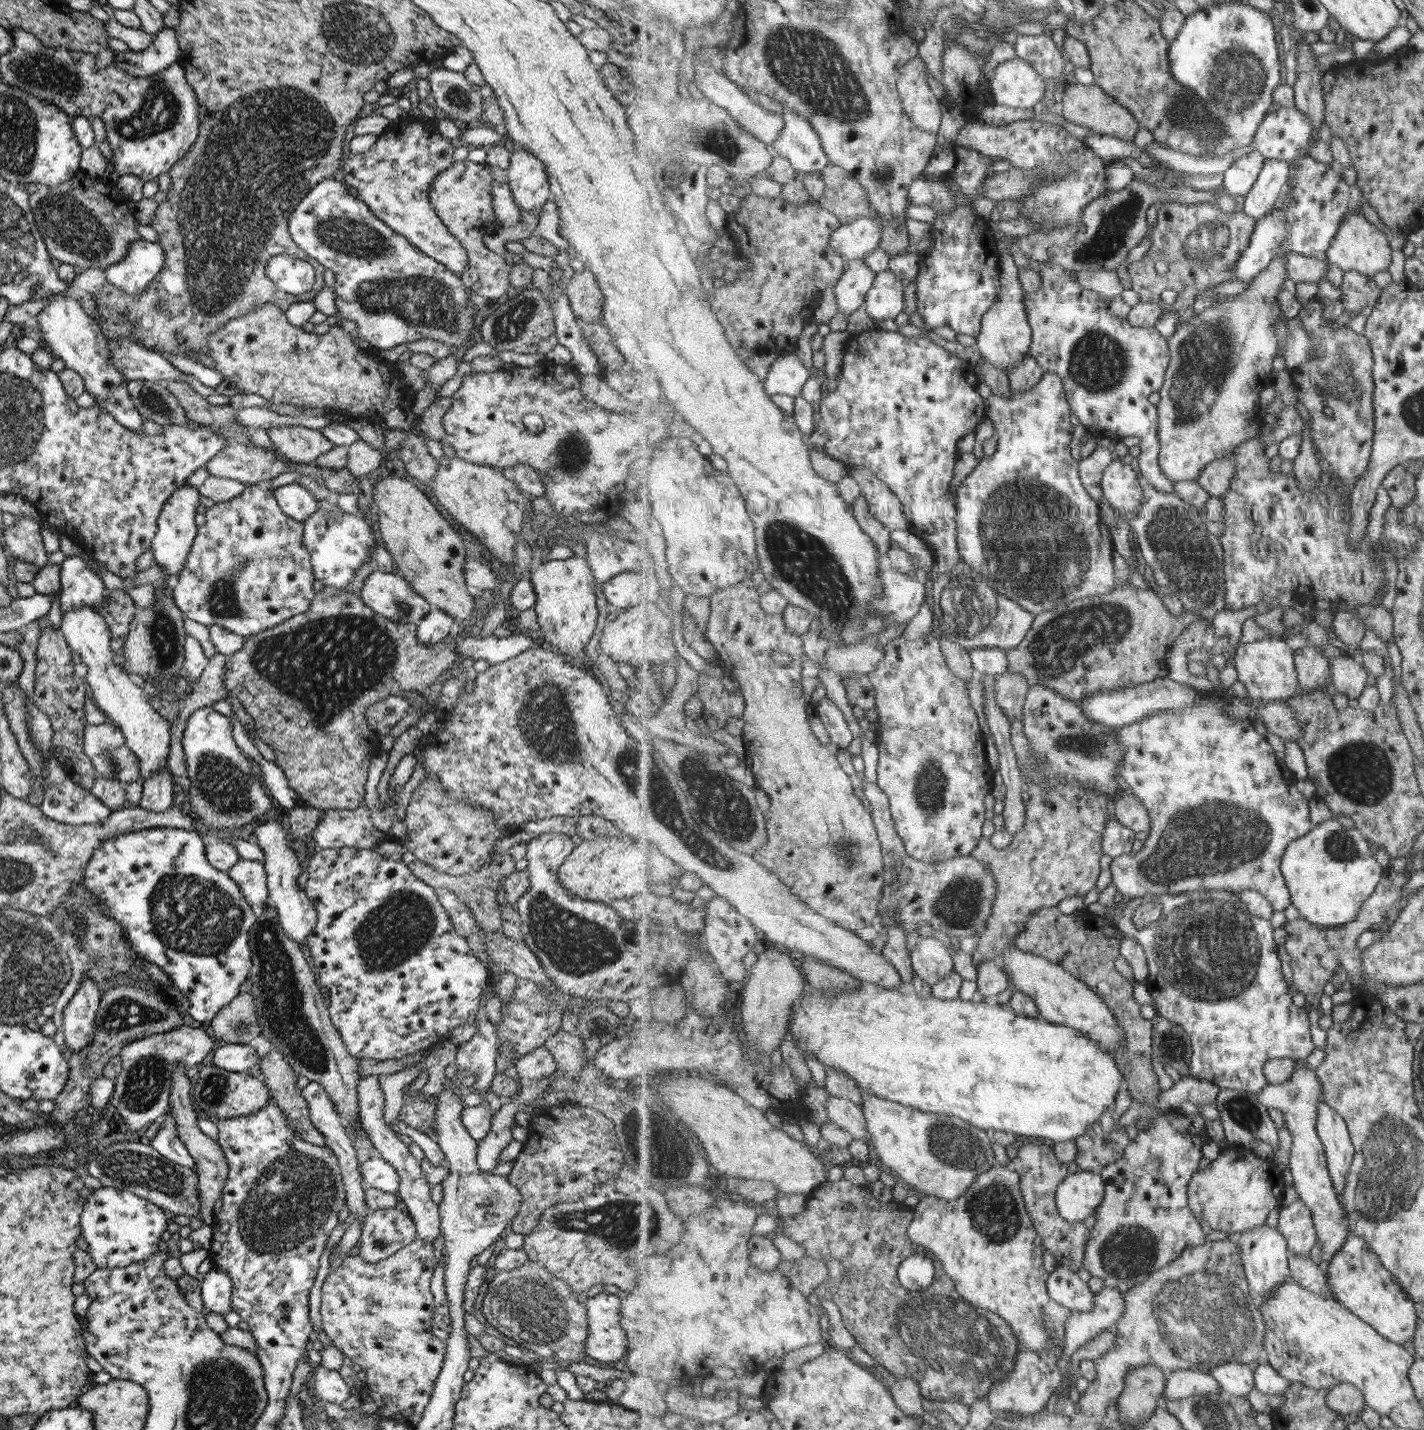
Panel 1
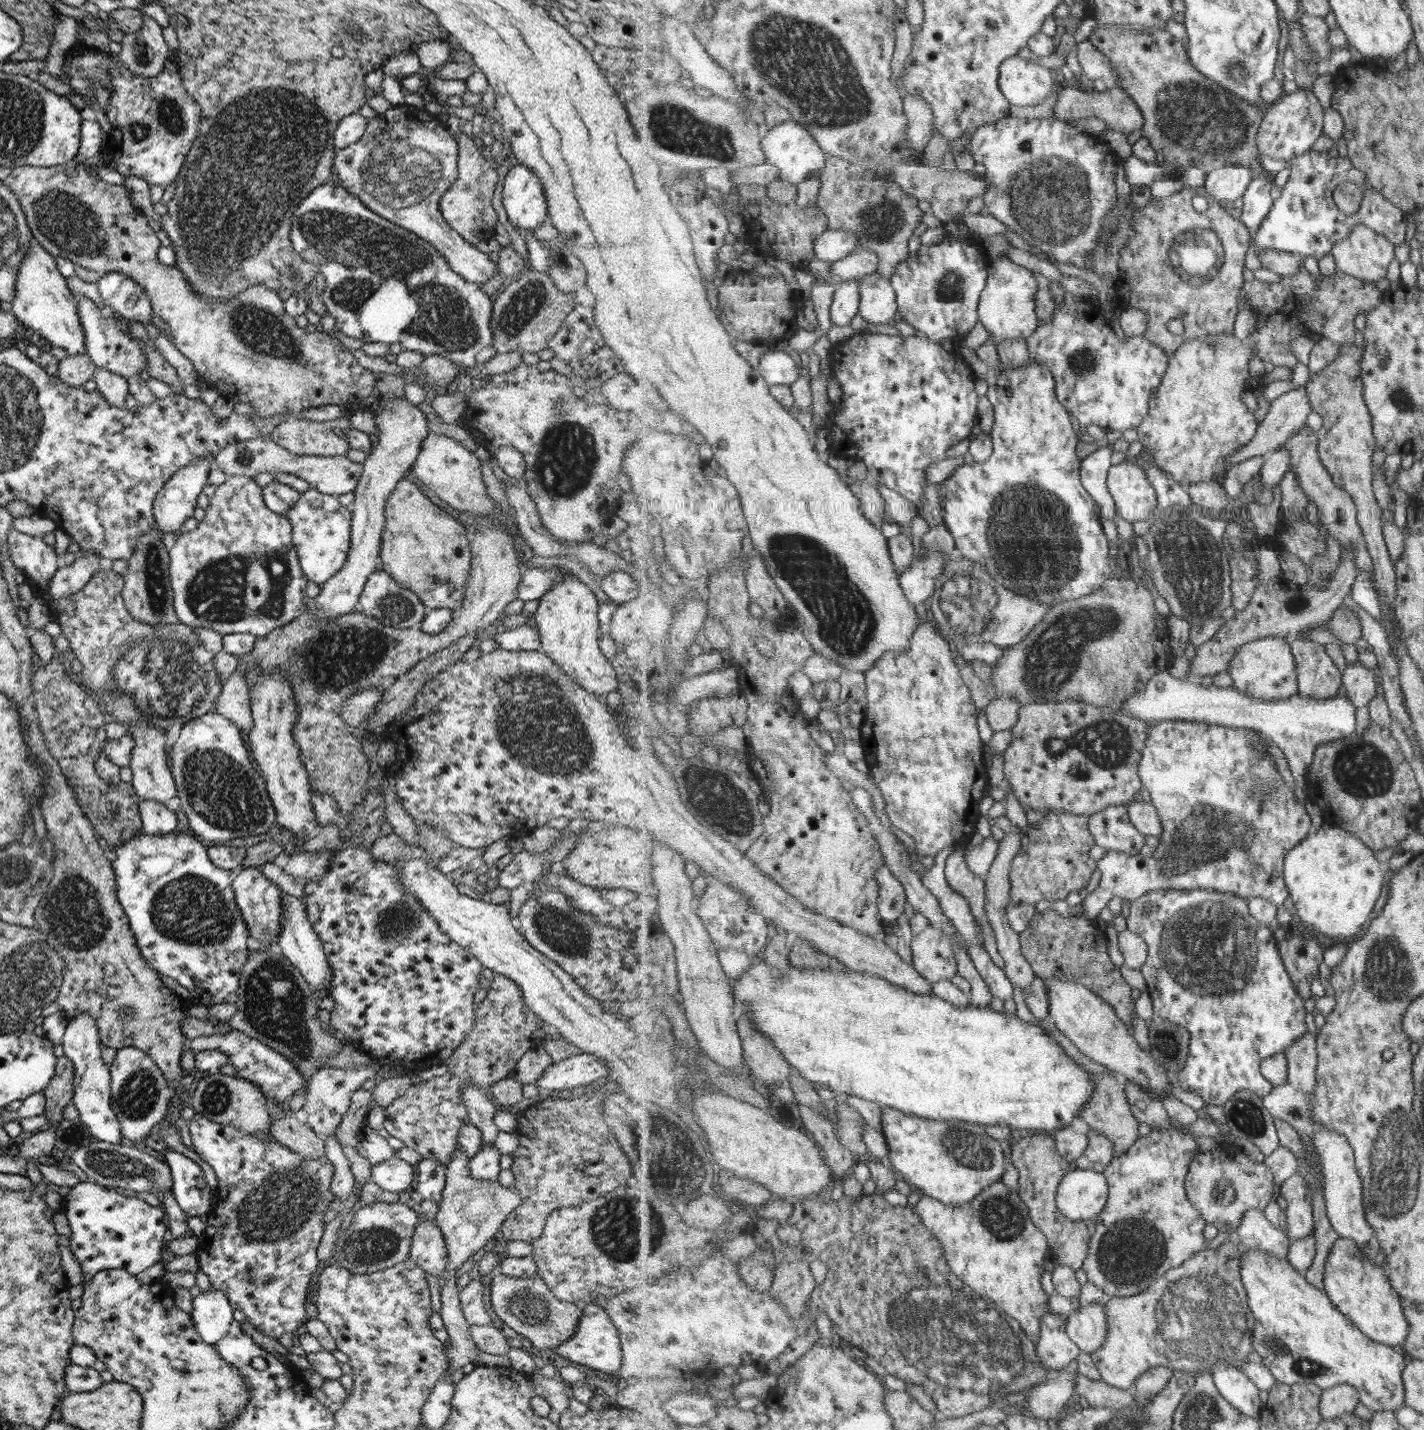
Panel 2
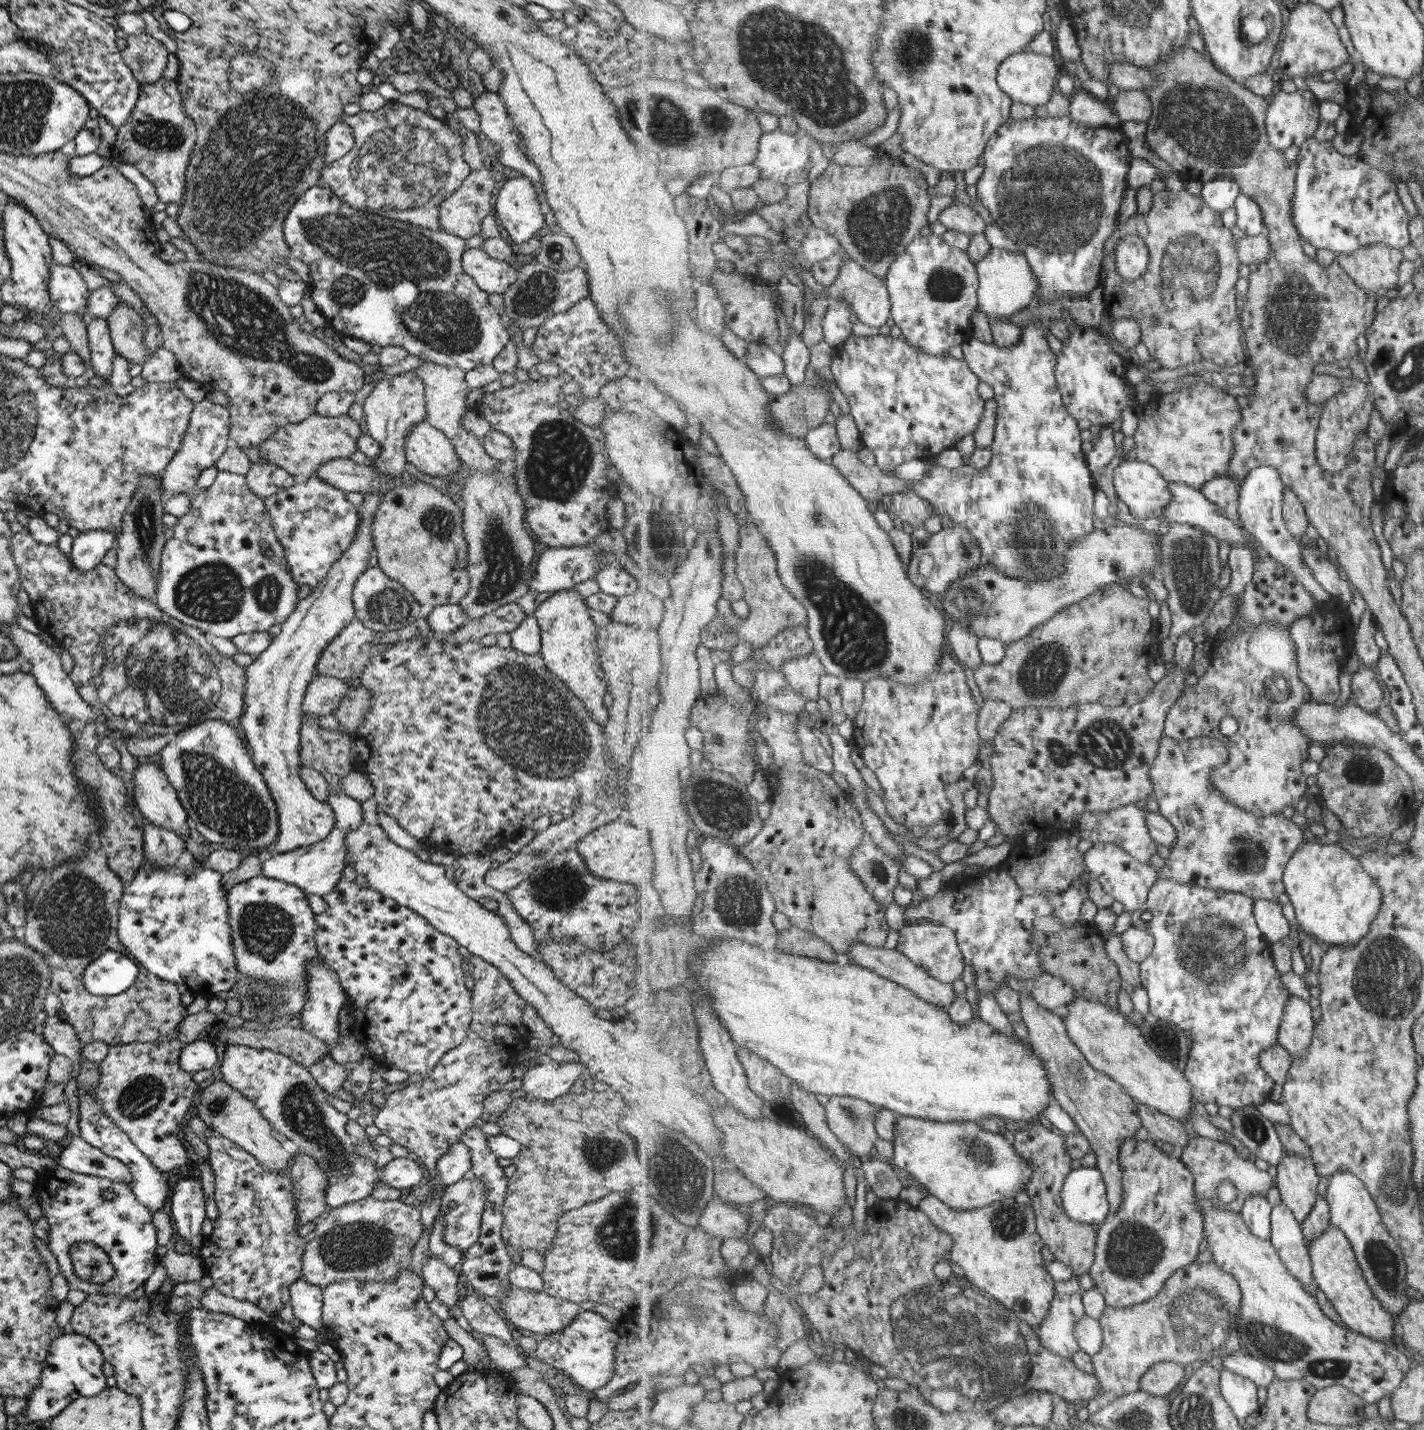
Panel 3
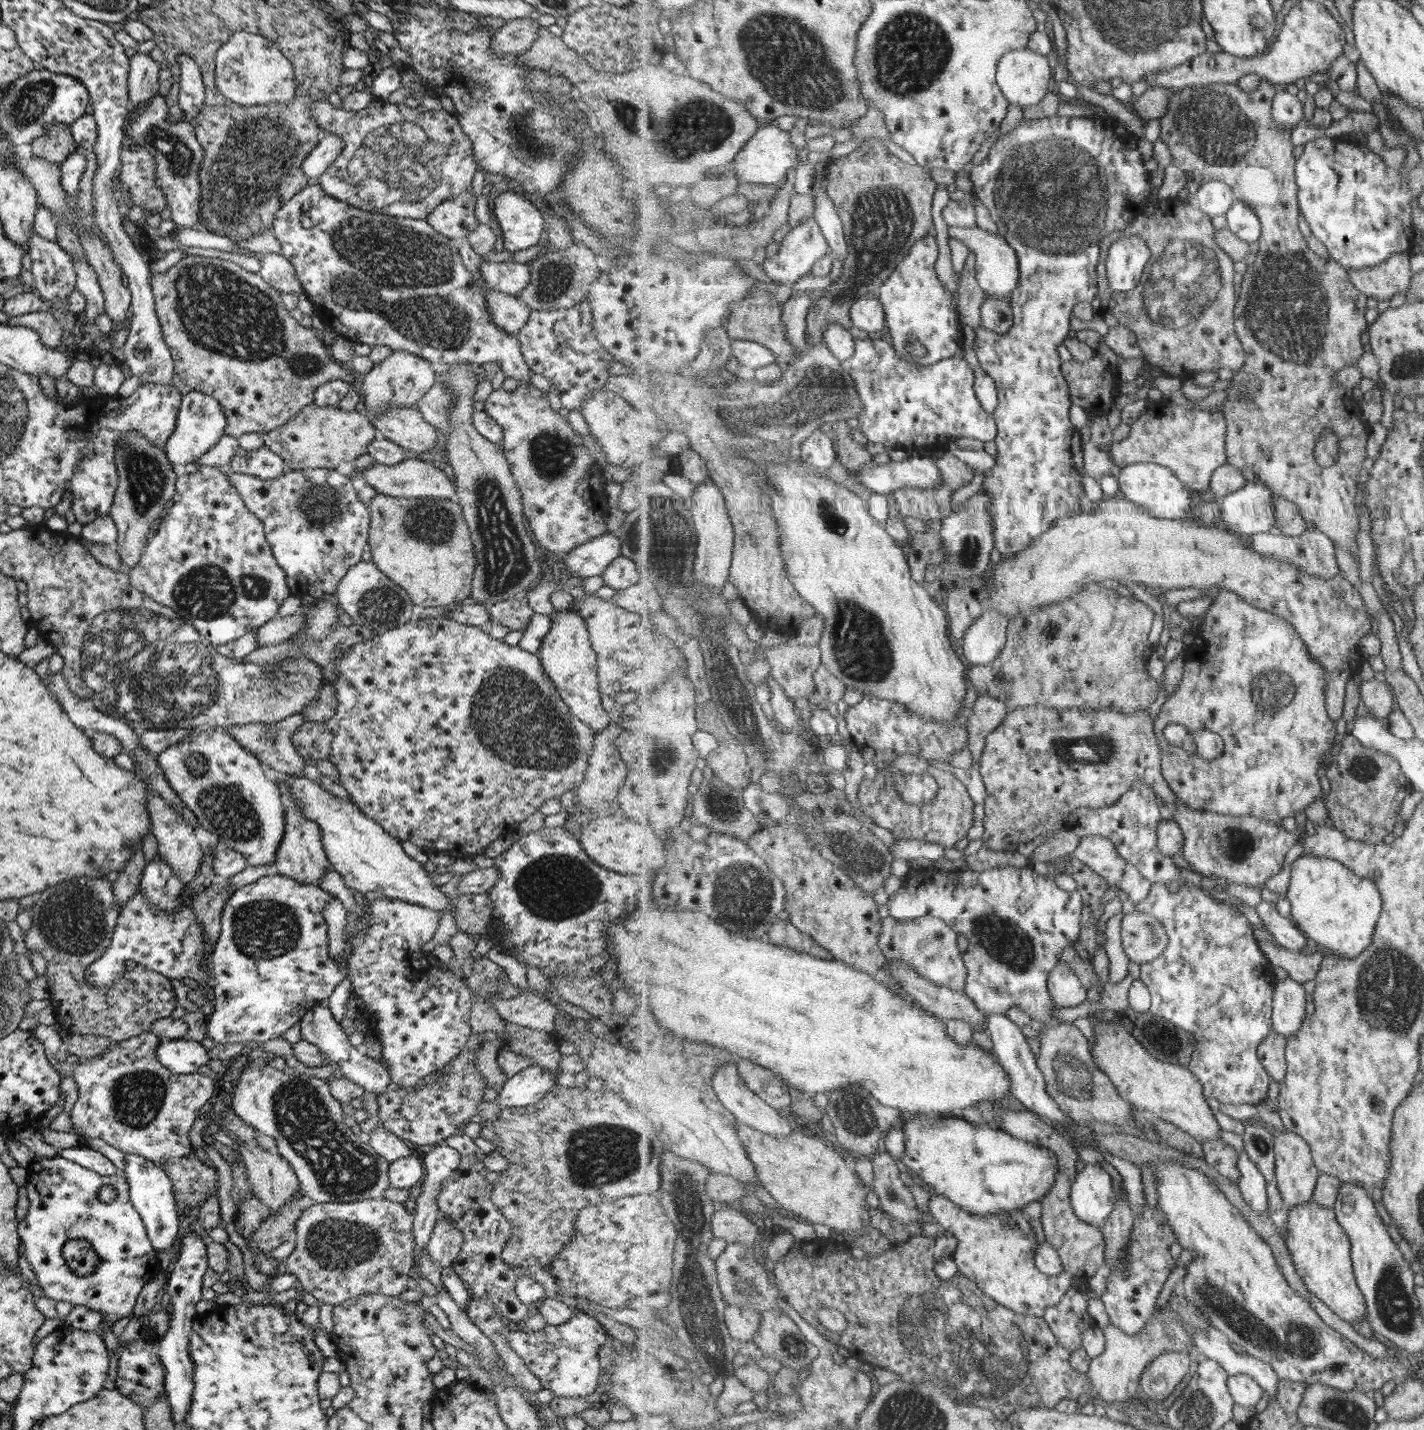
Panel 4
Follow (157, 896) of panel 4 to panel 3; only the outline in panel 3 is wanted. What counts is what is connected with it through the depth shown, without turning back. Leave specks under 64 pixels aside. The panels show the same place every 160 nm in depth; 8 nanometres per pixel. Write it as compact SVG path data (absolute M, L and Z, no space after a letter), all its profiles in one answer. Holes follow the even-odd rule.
M153 823L144 825L142 833L144 860L158 869L173 865L185 848L185 842L175 832Z

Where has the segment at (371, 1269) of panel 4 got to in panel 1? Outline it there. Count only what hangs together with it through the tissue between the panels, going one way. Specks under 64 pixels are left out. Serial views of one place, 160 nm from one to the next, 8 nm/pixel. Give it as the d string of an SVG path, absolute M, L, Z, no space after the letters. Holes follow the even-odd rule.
M395 1207L369 1211L360 1229L359 1253L365 1262L379 1262L416 1239L408 1213Z

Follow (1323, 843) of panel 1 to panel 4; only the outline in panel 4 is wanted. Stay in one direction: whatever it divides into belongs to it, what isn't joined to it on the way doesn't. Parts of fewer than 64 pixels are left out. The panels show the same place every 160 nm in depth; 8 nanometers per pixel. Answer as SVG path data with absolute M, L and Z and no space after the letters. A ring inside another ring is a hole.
M1301 854L1292 864L1290 887L1287 894L1292 904L1292 920L1312 941L1315 947L1323 946L1342 957L1354 959L1370 948L1376 925L1384 910L1379 887L1358 875L1338 859Z

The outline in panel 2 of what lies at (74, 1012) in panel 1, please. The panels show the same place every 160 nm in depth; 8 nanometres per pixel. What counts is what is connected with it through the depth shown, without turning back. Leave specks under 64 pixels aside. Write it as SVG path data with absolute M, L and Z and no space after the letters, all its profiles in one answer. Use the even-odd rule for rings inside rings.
M81 1013L68 1021L62 1034L61 1048L63 1058L73 1065L72 1106L77 1110L78 1121L87 1128L87 1132L97 1141L121 1145L122 1135L115 1114L110 1110L110 1075L108 1066L100 1060L101 1046L99 1031L89 1013Z

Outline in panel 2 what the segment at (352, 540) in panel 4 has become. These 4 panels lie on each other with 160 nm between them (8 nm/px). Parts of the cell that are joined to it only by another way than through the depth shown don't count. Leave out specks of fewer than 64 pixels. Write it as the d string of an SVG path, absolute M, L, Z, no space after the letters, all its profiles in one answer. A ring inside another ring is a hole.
M310 488L299 493L296 503L283 516L291 525L292 545L303 576L318 586L323 585L343 567L347 558L351 524L349 508L343 507L337 497Z

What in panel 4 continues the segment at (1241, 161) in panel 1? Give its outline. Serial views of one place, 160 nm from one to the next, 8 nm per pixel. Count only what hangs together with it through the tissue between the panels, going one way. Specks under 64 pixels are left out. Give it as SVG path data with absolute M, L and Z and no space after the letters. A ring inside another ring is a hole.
M1220 180L1200 184L1195 196L1198 206L1211 218L1227 215L1237 201L1234 187Z

